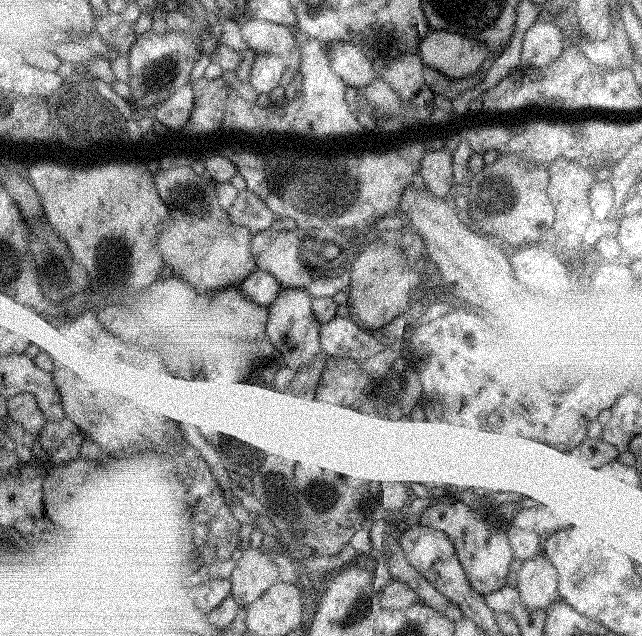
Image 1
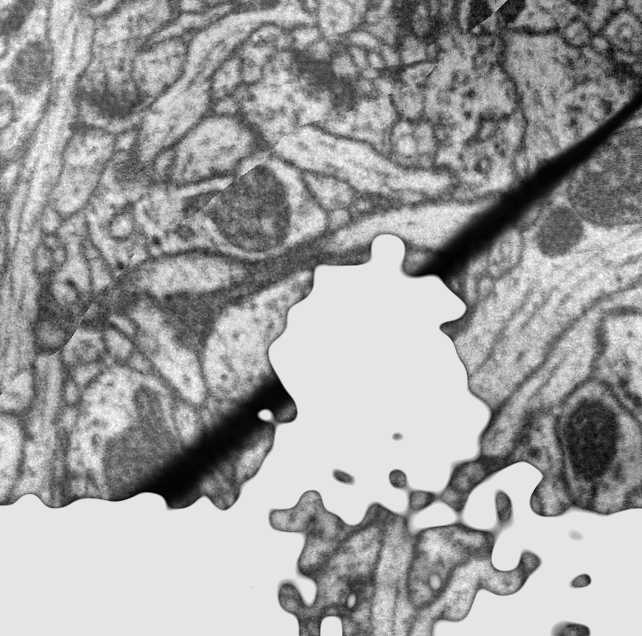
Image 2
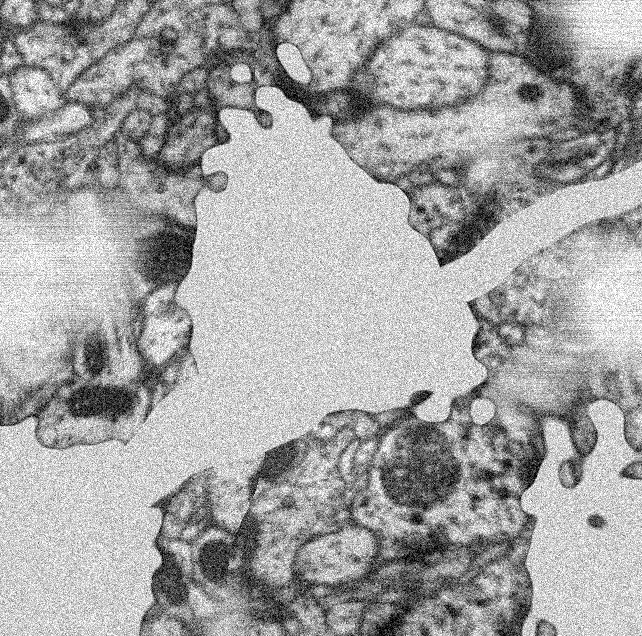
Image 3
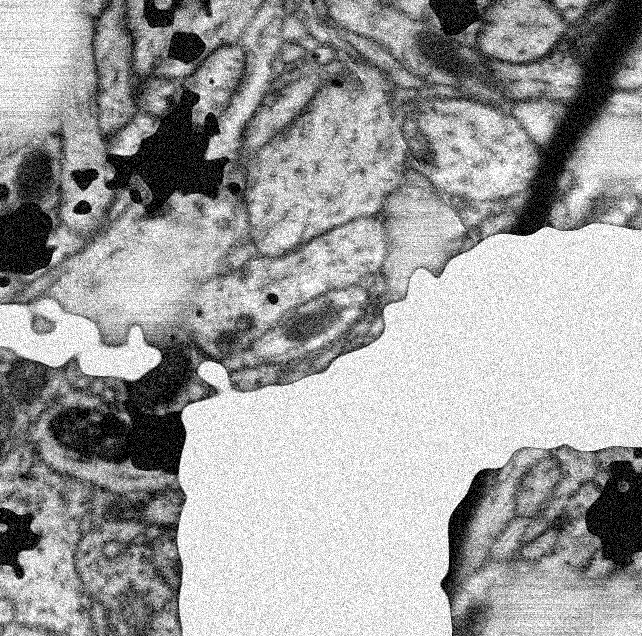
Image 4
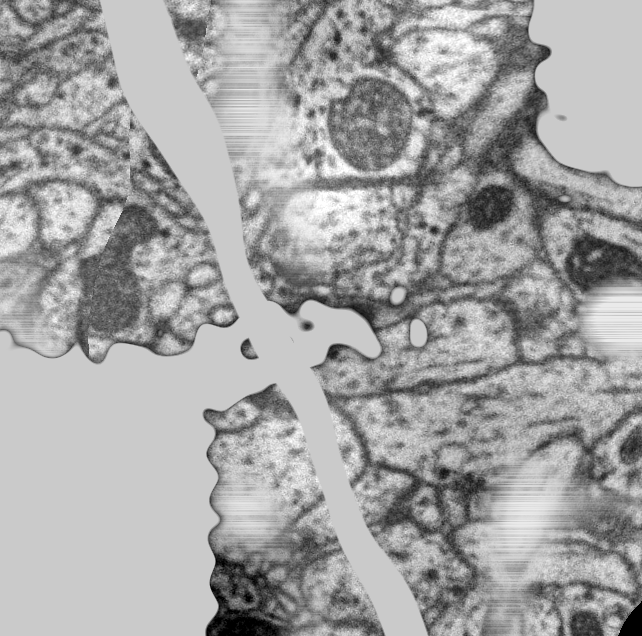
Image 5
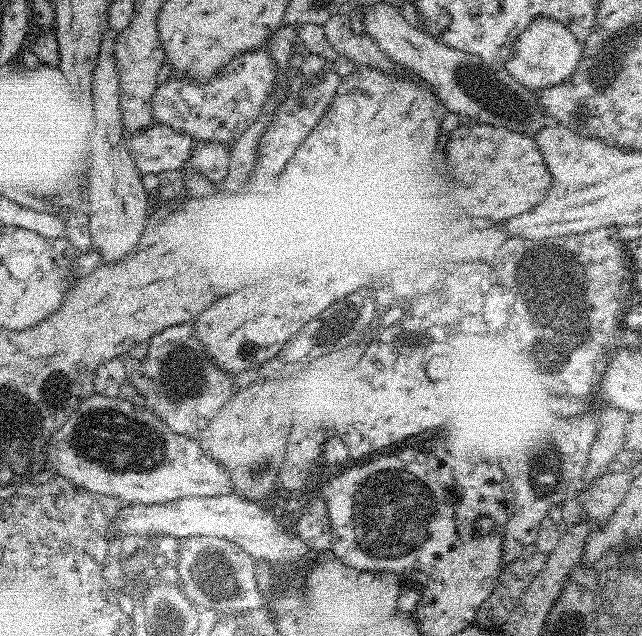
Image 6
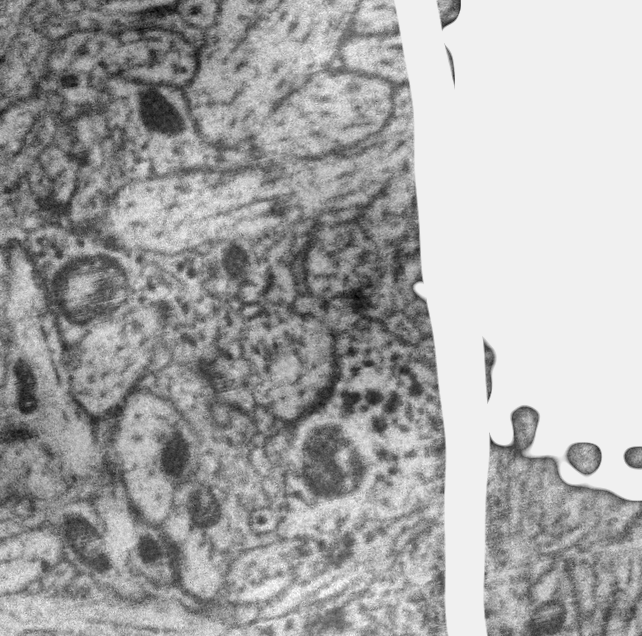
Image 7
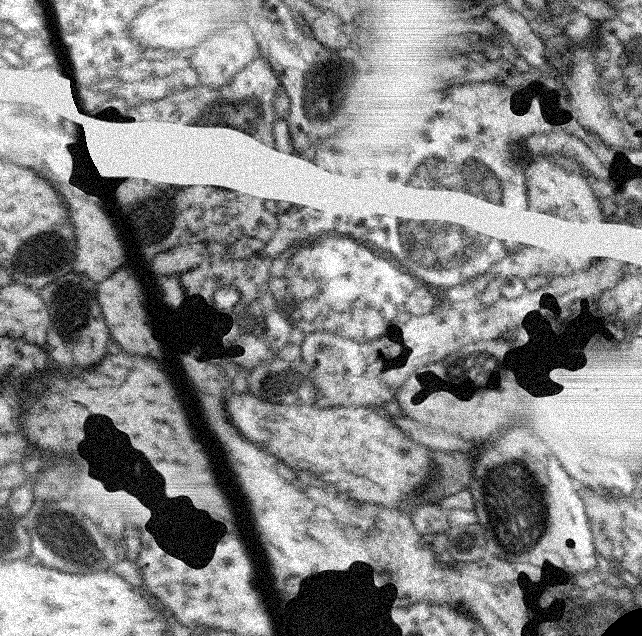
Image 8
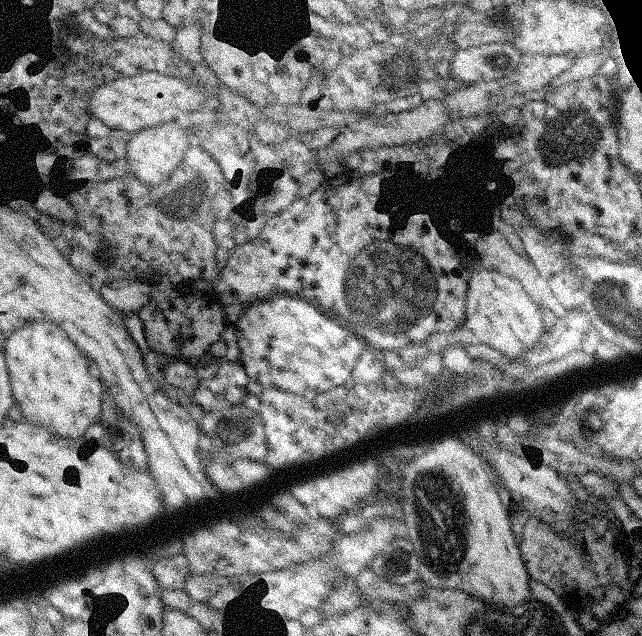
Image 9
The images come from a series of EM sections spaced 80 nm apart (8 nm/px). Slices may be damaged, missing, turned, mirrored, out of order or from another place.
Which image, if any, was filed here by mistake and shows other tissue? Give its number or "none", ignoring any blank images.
1

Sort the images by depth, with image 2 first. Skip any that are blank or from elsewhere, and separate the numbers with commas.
2, 4, 6, 5, 8, 9, 3, 7

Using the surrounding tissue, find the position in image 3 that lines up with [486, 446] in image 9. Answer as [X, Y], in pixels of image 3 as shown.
[169, 520]

